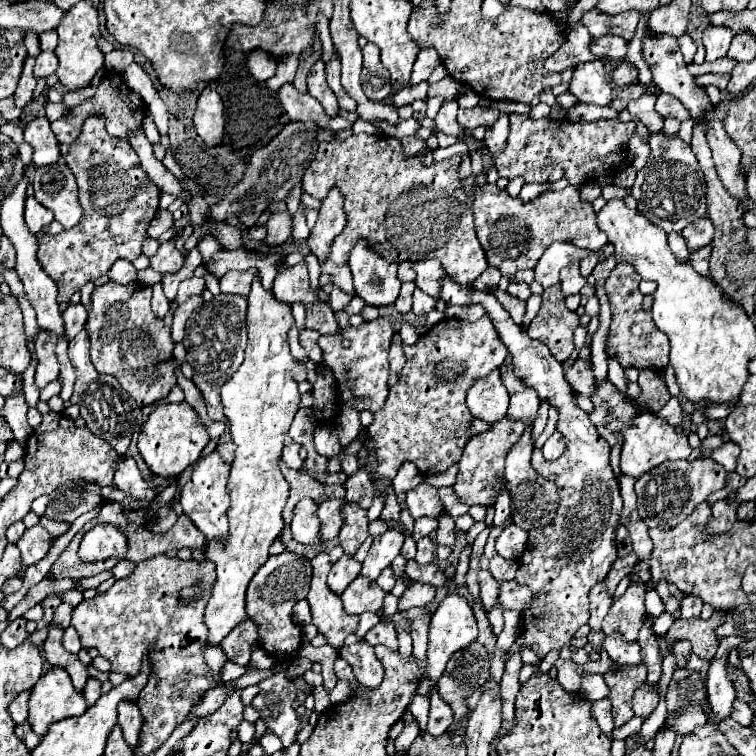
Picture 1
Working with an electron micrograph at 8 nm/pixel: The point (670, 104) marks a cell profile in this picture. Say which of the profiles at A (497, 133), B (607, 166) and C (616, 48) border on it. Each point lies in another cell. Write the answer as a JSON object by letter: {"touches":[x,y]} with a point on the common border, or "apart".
{"A":"apart","B":"apart","C":"apart"}

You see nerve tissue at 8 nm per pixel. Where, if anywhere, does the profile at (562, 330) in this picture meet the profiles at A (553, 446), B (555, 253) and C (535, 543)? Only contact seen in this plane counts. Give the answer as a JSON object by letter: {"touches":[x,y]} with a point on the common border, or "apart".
{"A":"apart","B":{"touches":[552,285]},"C":{"touches":[544,345]}}

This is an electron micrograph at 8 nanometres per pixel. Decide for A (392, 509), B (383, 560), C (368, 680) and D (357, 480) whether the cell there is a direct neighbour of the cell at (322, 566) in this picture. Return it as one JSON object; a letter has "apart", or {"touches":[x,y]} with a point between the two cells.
{"A":"apart","B":"apart","C":{"touches":[344,640]},"D":"apart"}

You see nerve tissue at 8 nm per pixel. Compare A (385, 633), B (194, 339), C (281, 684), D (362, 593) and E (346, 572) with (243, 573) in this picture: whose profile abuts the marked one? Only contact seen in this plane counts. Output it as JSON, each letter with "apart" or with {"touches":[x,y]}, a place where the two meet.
{"A":"apart","B":{"touches":[239,365]},"C":"apart","D":"apart","E":"apart"}

